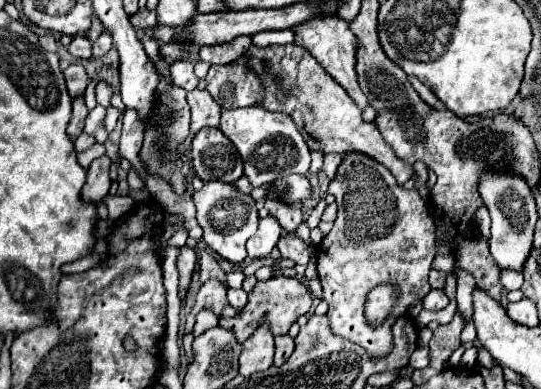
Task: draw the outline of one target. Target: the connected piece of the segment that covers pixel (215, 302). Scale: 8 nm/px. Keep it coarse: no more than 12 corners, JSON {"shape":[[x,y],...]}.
{"shape":[[219,280],[201,286],[195,306],[187,316],[185,330],[191,332],[195,316],[211,310],[221,318],[229,304]]}

